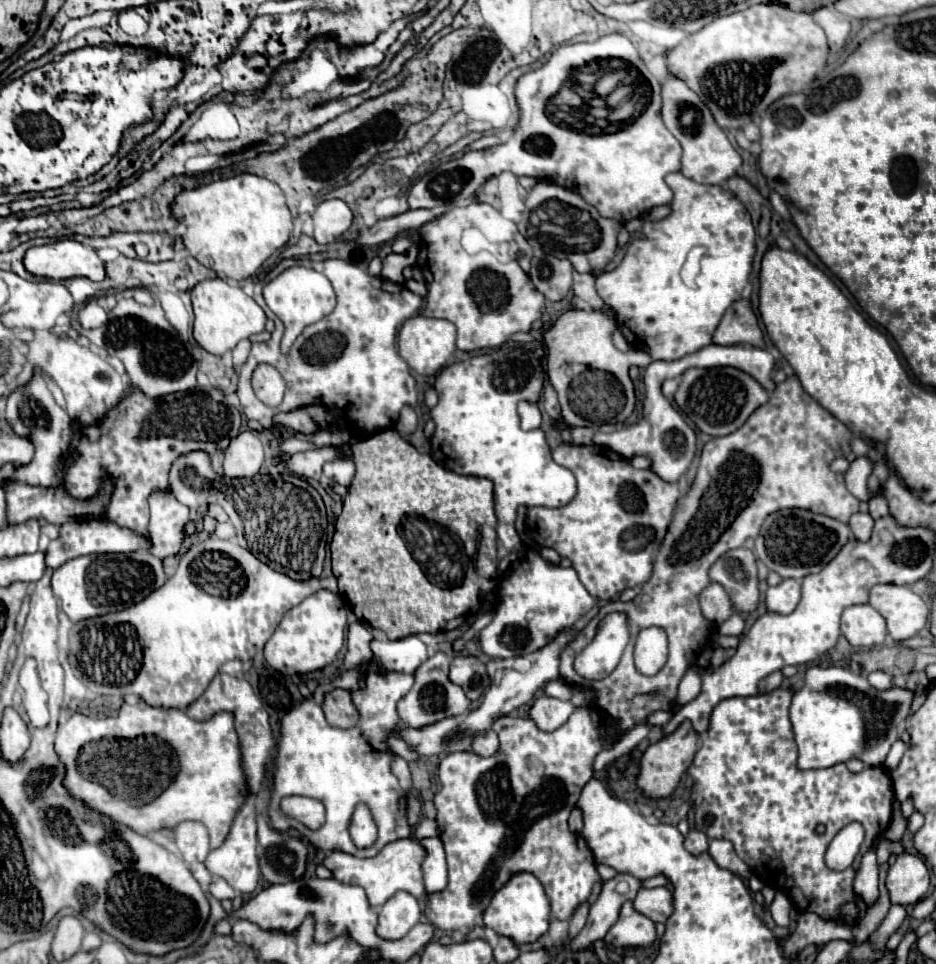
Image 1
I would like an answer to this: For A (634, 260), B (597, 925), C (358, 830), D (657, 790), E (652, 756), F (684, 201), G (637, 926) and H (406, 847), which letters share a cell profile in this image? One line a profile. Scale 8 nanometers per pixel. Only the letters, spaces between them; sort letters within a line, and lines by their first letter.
A F
B
C
D E
G
H

